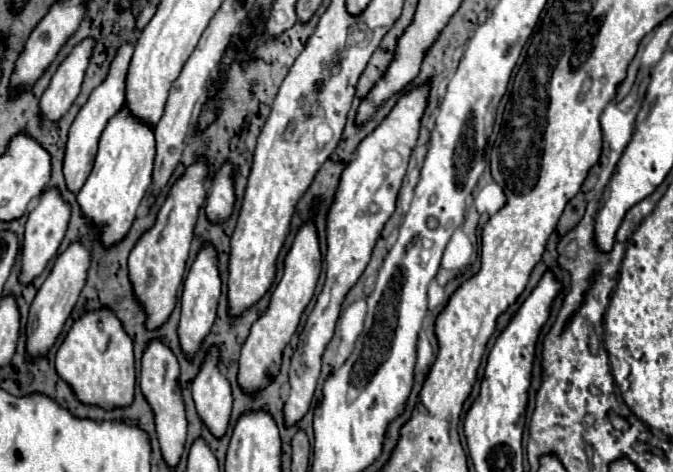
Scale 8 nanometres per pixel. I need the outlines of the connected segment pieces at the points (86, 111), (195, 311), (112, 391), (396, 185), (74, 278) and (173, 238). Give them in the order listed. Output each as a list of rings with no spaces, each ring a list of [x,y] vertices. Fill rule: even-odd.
[[[135,42],[131,44],[123,44],[111,64],[111,70],[109,70],[109,76],[107,80],[93,90],[93,94],[89,96],[87,104],[81,108],[81,112],[77,114],[75,122],[71,124],[69,128],[69,138],[67,138],[67,148],[65,148],[65,158],[63,158],[63,176],[65,176],[65,184],[67,184],[67,190],[77,194],[81,190],[81,186],[85,184],[91,168],[93,168],[93,160],[95,160],[95,154],[97,154],[97,142],[99,142],[99,136],[101,132],[105,130],[109,118],[113,118],[123,102],[125,102],[125,74],[127,74],[127,68],[129,68],[129,62],[131,62],[131,56],[133,56],[133,48],[135,48]]]
[[[205,244],[205,248],[197,254],[185,284],[183,284],[183,296],[181,296],[181,320],[179,320],[179,344],[187,360],[193,360],[197,350],[201,348],[205,336],[209,334],[213,322],[215,322],[215,312],[217,312],[217,302],[221,296],[221,278],[217,272],[217,252],[211,244]]]
[[[107,308],[87,312],[73,324],[73,328],[69,330],[63,344],[57,350],[55,368],[63,382],[71,386],[75,398],[79,398],[81,404],[113,410],[127,408],[133,402],[135,390],[133,344],[131,338],[123,332],[117,316]]]
[[[421,84],[403,92],[387,118],[359,142],[351,162],[341,172],[339,186],[327,210],[327,280],[303,332],[299,334],[299,346],[291,360],[289,398],[283,406],[285,426],[295,426],[307,414],[321,370],[321,354],[333,336],[345,294],[363,274],[385,222],[395,212],[395,200],[409,164],[409,156],[419,138],[421,116],[429,102],[429,90],[429,84]]]
[[[73,242],[55,260],[51,274],[47,276],[47,280],[39,288],[39,292],[37,292],[31,308],[29,308],[29,318],[27,318],[27,326],[25,326],[27,358],[35,358],[35,354],[47,354],[47,350],[55,344],[57,336],[63,330],[65,320],[69,318],[69,314],[71,314],[71,310],[79,298],[79,292],[85,284],[87,270],[89,270],[89,250],[81,242]]]
[[[201,158],[187,172],[175,182],[171,188],[165,204],[157,214],[157,222],[151,230],[147,230],[137,246],[129,254],[129,274],[131,286],[135,286],[135,298],[143,302],[143,310],[147,310],[147,330],[157,330],[167,322],[171,316],[177,290],[185,274],[185,262],[189,256],[189,244],[193,238],[193,226],[197,222],[197,212],[205,202],[205,178],[207,178],[207,164]]]

